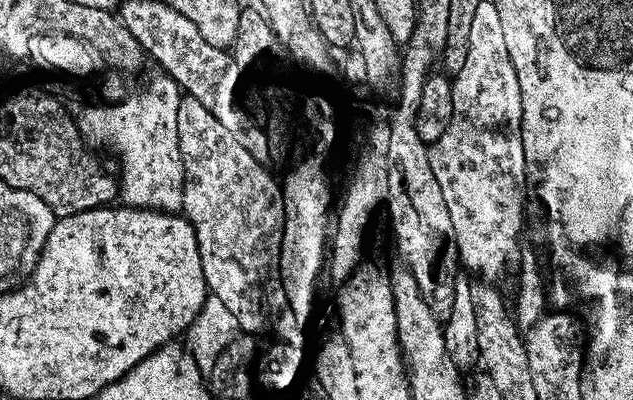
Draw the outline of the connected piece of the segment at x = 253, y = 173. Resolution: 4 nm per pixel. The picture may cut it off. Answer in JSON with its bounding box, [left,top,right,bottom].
[177,95,298,334]

